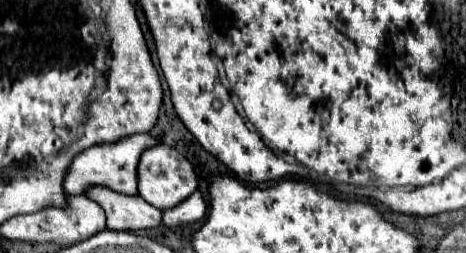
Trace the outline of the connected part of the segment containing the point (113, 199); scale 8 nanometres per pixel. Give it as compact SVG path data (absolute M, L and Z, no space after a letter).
M89 187L85 195L105 211L107 229L135 231L161 225L161 211L139 195L123 195L107 187Z

